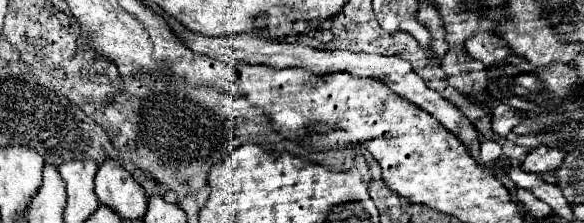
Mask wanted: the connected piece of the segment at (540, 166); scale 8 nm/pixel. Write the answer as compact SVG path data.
M539 146L535 150L531 150L525 158L525 162L521 164L523 170L527 172L553 172L555 168L561 166L563 158L565 158L565 150L563 148L551 148L551 146Z

